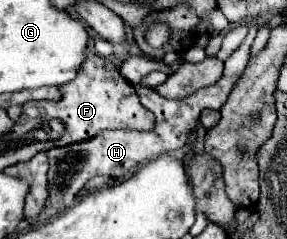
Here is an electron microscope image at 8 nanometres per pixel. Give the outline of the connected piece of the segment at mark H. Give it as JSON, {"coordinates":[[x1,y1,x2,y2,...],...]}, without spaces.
{"coordinates":[[257,18,251,22,249,34,245,38,245,42,231,54,229,60,225,60,225,72,221,76,221,80,217,80,213,86,205,86,201,90,197,90,195,94,183,98,183,100,167,100,163,96,159,96,155,90,151,88,137,88,137,94,141,96,141,104,151,110,157,118,157,126,151,132,135,132,135,130,115,130,115,132,105,132,99,134,97,138,91,138,89,142,79,142,73,146,63,146,63,148,53,148,47,152,49,156,49,202,45,204,45,210,41,214,41,222,49,220,51,216,55,216,61,210,67,210,73,202,75,196,79,194,79,190,85,186,85,182,97,174,117,174,117,178,123,178,127,172,131,172,137,164,147,162,151,158,157,158,165,152,175,152,179,148,183,148,191,136,191,132,195,130,195,124,199,120,199,114,203,108,215,108,219,110,225,102,225,98,229,96,229,92,233,90,235,82,243,76,243,70,251,58,251,44,253,38,259,30,259,22]]}

